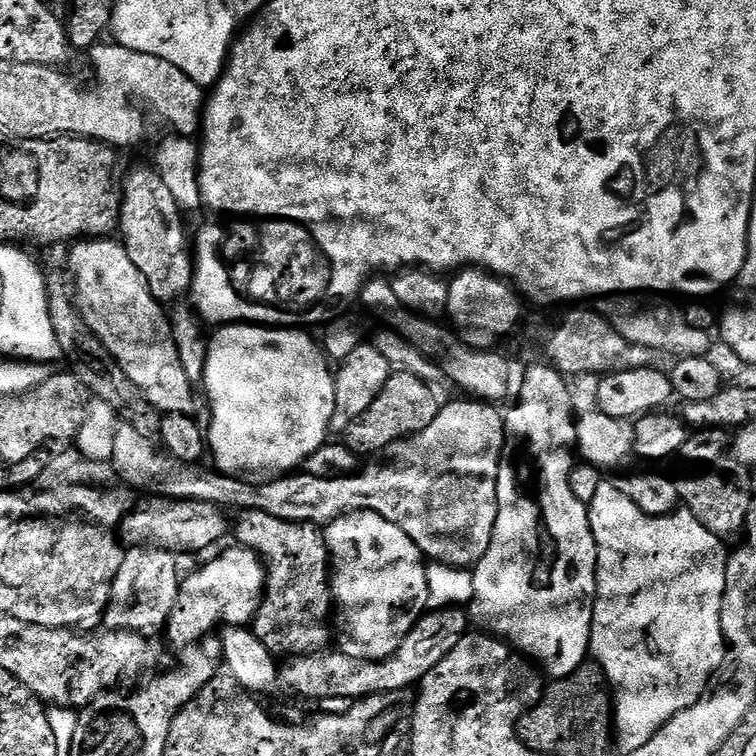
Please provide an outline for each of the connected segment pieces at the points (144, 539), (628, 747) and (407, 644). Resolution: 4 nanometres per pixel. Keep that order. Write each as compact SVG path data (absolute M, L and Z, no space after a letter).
M160 498L149 508L137 507L120 523L118 536L129 549L160 549L164 552L204 552L212 548L224 535L229 535L230 520L224 517L225 509L204 501L172 500Z
M601 482L594 498L587 504L588 517L590 518L590 530L596 539L596 605L592 607L592 642L590 645L591 655L595 663L599 664L604 675L608 677L608 683L614 689L614 740L619 751L631 754L656 734L668 722L674 719L682 710L694 706L700 697L708 690L712 677L722 666L726 645L724 642L724 631L722 630L722 602L726 594L726 566L730 555L725 541L718 539L694 514L687 510L673 510L667 516L651 516L646 514L622 490L614 485Z
M453 606L429 611L421 616L420 621L414 625L400 640L398 650L385 660L358 660L348 656L343 650L325 650L314 656L298 656L287 661L288 664L279 669L278 676L296 696L304 700L348 700L355 702L365 696L378 694L401 694L408 687L419 685L420 680L458 642L463 636L469 635L470 616L463 607Z

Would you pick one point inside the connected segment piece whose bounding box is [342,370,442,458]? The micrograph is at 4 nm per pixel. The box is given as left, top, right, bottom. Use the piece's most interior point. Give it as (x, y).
(406, 406)

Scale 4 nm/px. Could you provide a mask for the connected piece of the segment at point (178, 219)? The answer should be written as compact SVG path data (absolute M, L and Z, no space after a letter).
M155 167L136 168L127 176L128 173L122 180L119 239L126 254L130 254L130 262L134 262L142 278L146 278L150 294L154 294L159 304L175 305L192 290L194 252L190 247L190 236L184 233L185 213L178 202L174 202L174 194L170 194Z

